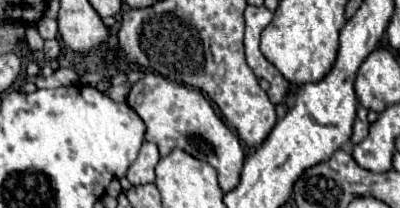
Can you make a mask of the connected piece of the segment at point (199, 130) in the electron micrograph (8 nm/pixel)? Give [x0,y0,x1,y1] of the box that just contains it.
[128,72,244,192]

